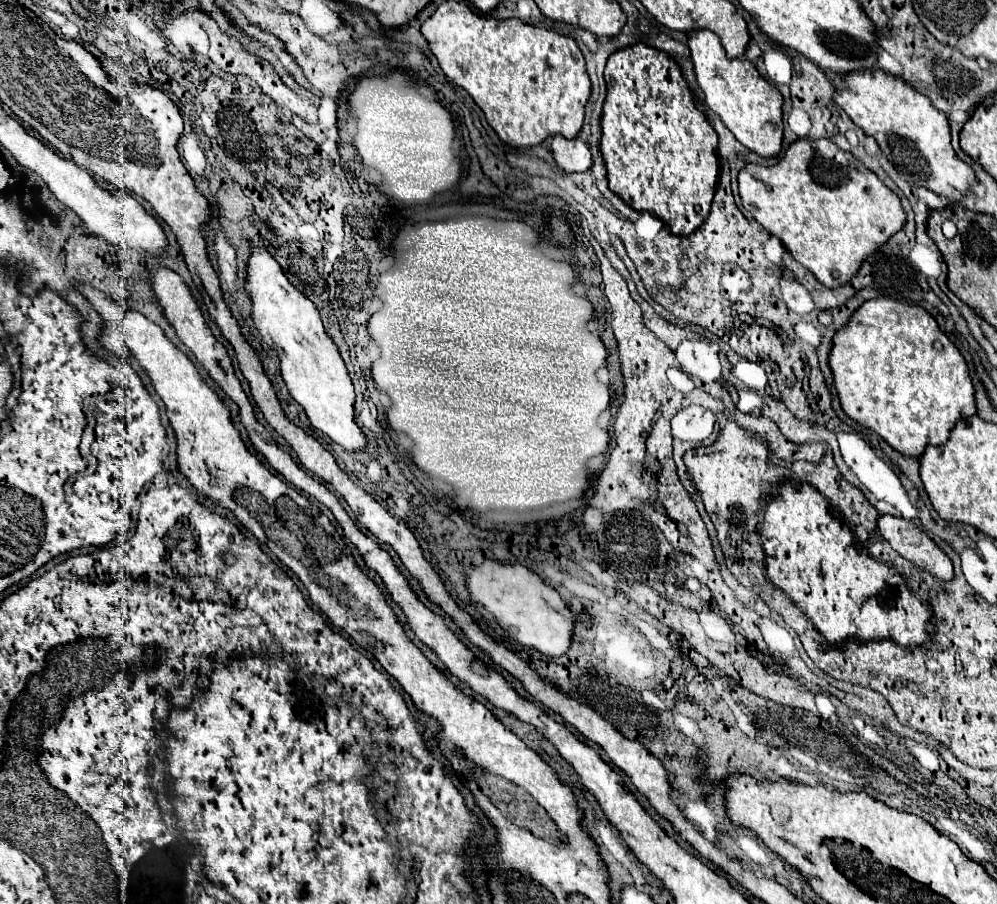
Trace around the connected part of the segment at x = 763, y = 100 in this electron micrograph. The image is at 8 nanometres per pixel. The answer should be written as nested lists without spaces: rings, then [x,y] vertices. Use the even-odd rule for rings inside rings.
[[[697,30],[689,34],[691,58],[695,64],[695,74],[701,90],[705,92],[707,106],[723,120],[731,134],[749,150],[757,152],[763,158],[777,156],[783,144],[783,120],[781,92],[767,82],[749,60],[731,60],[721,46],[721,40],[711,30]]]

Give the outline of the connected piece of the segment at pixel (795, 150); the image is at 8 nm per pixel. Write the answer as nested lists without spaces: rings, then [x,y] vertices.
[[[827,138],[793,142],[775,166],[747,164],[739,172],[739,196],[741,204],[753,214],[753,218],[777,236],[791,256],[811,270],[827,288],[845,286],[859,272],[861,264],[905,226],[905,210],[899,196],[865,168],[859,158],[841,150]]]

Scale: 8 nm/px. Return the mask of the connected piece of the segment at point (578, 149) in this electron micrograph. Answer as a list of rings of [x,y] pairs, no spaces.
[[[555,136],[551,150],[553,150],[557,166],[565,172],[585,172],[593,164],[591,150],[585,144],[585,140],[581,140],[581,138],[569,140],[563,136]]]

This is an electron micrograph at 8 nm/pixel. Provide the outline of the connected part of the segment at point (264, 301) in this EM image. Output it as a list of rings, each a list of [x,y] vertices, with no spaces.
[[[255,248],[249,264],[247,264],[247,282],[245,288],[253,300],[253,320],[257,330],[261,332],[261,338],[267,346],[271,346],[281,362],[281,372],[283,372],[283,380],[291,392],[291,396],[303,406],[305,414],[309,416],[311,424],[325,432],[333,442],[337,442],[339,446],[343,446],[349,452],[365,452],[367,448],[367,436],[363,434],[363,430],[357,426],[355,422],[355,390],[353,390],[353,382],[347,374],[345,362],[337,350],[337,344],[331,340],[331,336],[327,334],[321,316],[315,308],[315,304],[311,300],[307,300],[293,284],[289,284],[289,280],[285,278],[285,274],[281,272],[281,266],[271,258],[271,254],[267,254],[261,248]]]

